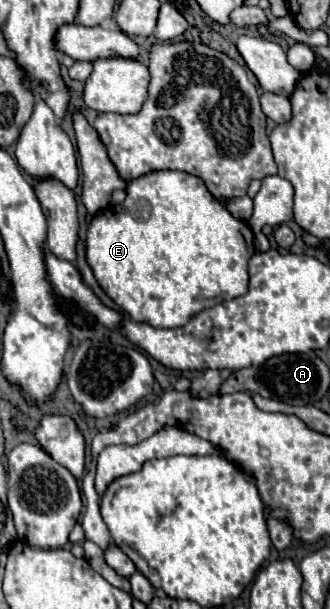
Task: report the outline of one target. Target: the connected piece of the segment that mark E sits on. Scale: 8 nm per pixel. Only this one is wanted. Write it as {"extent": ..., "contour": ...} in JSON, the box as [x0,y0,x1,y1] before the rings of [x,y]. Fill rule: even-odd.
{"extent":[86,170,254,328],"contour":[[[158,170],[128,182],[126,200],[118,206],[98,212],[92,218],[92,224],[86,232],[86,260],[102,290],[122,310],[126,310],[134,322],[144,322],[156,328],[178,328],[188,324],[198,312],[224,300],[238,298],[246,292],[246,266],[254,254],[252,236],[252,230],[248,230],[242,220],[234,218],[208,192],[200,178],[188,172]],[[138,204],[144,204],[144,216],[138,216]]]}

